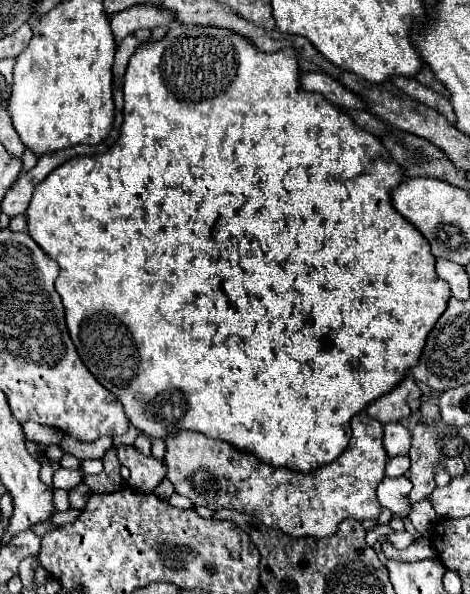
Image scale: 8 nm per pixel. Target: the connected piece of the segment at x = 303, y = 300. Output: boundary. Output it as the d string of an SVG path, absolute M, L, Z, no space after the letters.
M173 23L173 27L169 27L167 35L161 41L147 41L145 45L137 47L135 53L129 59L127 65L127 73L125 73L125 83L123 83L123 93L125 93L125 119L121 125L121 135L117 139L117 143L101 153L101 155L89 155L89 157L73 157L67 163L59 165L51 175L47 175L47 179L43 183L39 183L39 187L35 187L31 205L27 209L27 231L33 237L33 241L51 257L59 263L61 273L57 277L55 289L63 299L63 307L65 307L65 319L67 319L67 327L69 327L69 335L79 351L81 361L87 365L87 369L97 375L97 381L109 389L125 407L125 415L127 419L139 429L143 431L143 435L149 437L161 437L165 439L165 435L169 435L169 431L177 431L177 429L193 429L199 431L203 435L227 441L231 445L235 445L241 451L251 451L253 455L257 455L261 461L279 467L285 465L289 469L295 471L313 471L319 465L325 465L333 459L337 459L349 439L351 439L351 417L357 415L361 409L365 409L371 401L375 401L377 397L385 395L387 391L391 391L405 375L407 371L417 365L417 359L423 351L425 339L429 335L429 331L433 329L433 325L437 323L437 319L441 317L441 313L447 307L447 301L451 297L451 289L449 285L437 275L435 271L435 257L431 253L429 243L425 241L425 237L405 219L401 217L393 205L391 205L391 197L389 193L403 181L405 171L401 169L401 165L397 167L397 163L393 159L389 159L389 153L385 151L383 143L379 137L359 129L349 113L343 113L337 105L329 103L323 95L309 95L303 87L301 87L301 67L299 67L299 53L285 49L285 51L277 51L277 53L267 53L257 49L253 43L249 43L249 39L245 39L243 35L237 35L229 29L223 27L213 27L213 25L187 25L187 23Z

